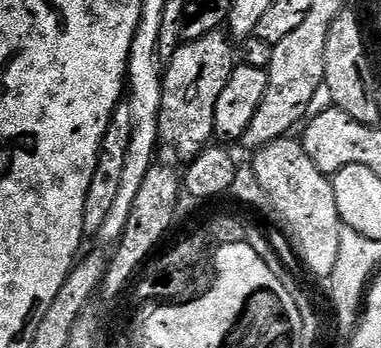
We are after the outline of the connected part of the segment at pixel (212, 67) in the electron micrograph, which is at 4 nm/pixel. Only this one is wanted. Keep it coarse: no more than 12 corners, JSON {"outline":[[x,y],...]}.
{"outline":[[224,30],[164,64],[158,140],[192,161],[235,66]]}

